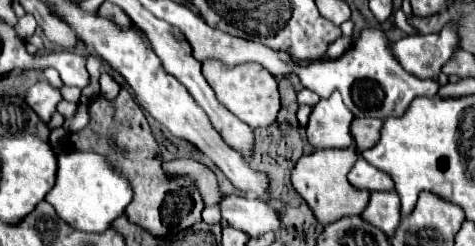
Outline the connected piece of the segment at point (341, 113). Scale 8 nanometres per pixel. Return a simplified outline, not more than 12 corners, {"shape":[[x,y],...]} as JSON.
{"shape":[[339,91],[313,107],[307,139],[317,149],[351,147],[351,109]]}

